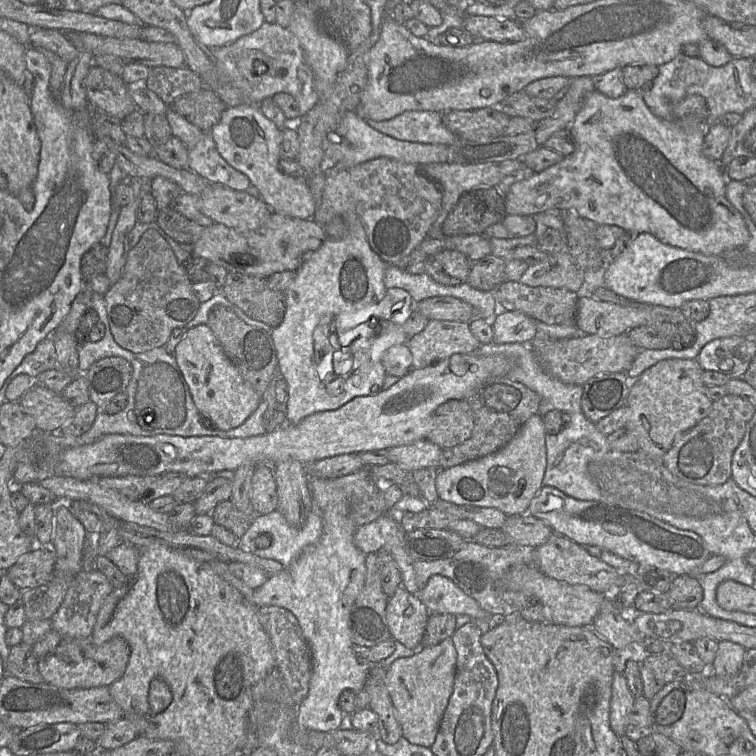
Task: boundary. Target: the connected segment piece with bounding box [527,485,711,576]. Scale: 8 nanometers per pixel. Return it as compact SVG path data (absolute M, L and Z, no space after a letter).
M552 486L541 487L527 513L547 523L554 533L577 544L596 546L629 560L633 566L649 565L674 576L693 574L711 555L704 540L693 531L678 529L637 510L577 500Z

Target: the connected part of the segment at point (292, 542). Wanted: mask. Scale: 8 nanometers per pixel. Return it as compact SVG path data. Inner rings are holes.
M275 510L268 514L256 514L249 528L235 546L260 558L276 560L286 568L297 559L305 547L318 541L322 530L322 518L319 512L310 512L304 524L297 528L289 525L282 513ZM261 533L271 536L271 545L268 548L260 549L254 543L255 538Z

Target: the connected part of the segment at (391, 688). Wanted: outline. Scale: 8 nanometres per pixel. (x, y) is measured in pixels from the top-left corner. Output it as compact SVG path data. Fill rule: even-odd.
M451 637L434 646L420 647L411 657L396 659L388 668L386 687L402 736L410 743L430 748L453 692L457 651Z

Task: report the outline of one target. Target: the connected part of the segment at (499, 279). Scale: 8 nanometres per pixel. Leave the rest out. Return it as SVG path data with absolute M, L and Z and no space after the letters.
M493 254L472 262L467 283L483 290L495 290L505 281L505 266L507 260Z

